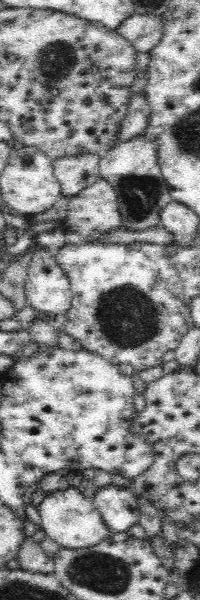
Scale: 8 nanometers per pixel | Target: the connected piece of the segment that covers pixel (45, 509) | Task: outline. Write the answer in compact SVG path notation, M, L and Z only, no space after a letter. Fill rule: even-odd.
M73 486L45 494L44 499L37 505L37 510L42 529L50 539L54 539L62 548L92 547L111 534L106 528L100 512L95 508L93 498L87 498L79 488Z

